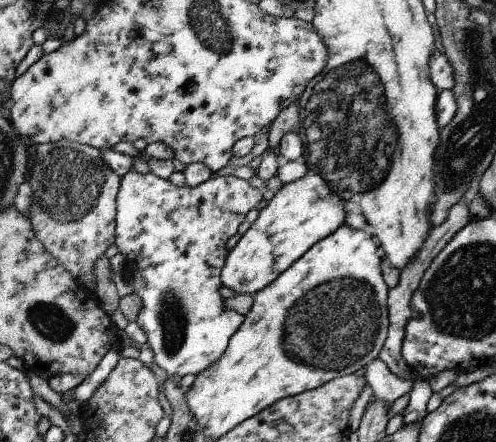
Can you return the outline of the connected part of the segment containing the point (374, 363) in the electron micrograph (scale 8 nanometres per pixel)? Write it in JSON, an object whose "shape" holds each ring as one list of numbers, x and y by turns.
{"shape":[[373,358,367,366,363,366,363,380,372,390,372,396,381,400,387,407,397,398,405,396,411,390,412,381,397,378,379,358]]}

